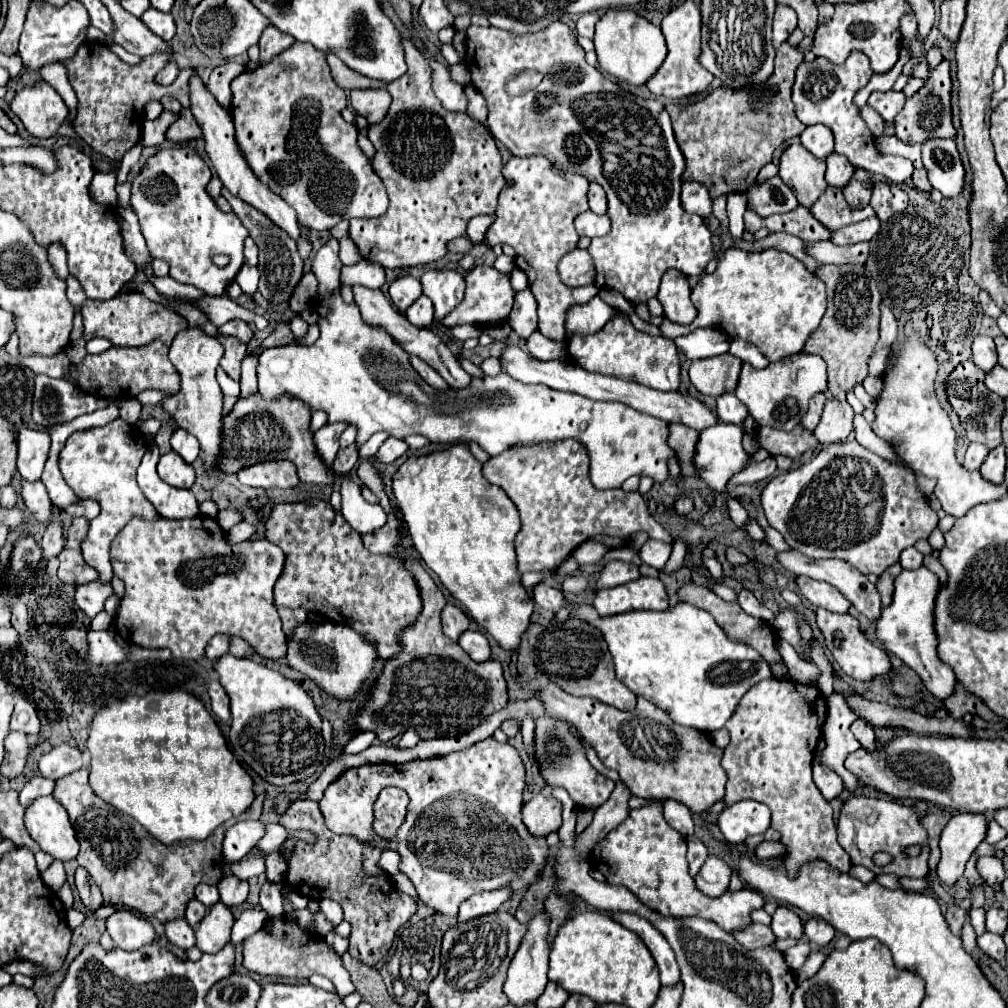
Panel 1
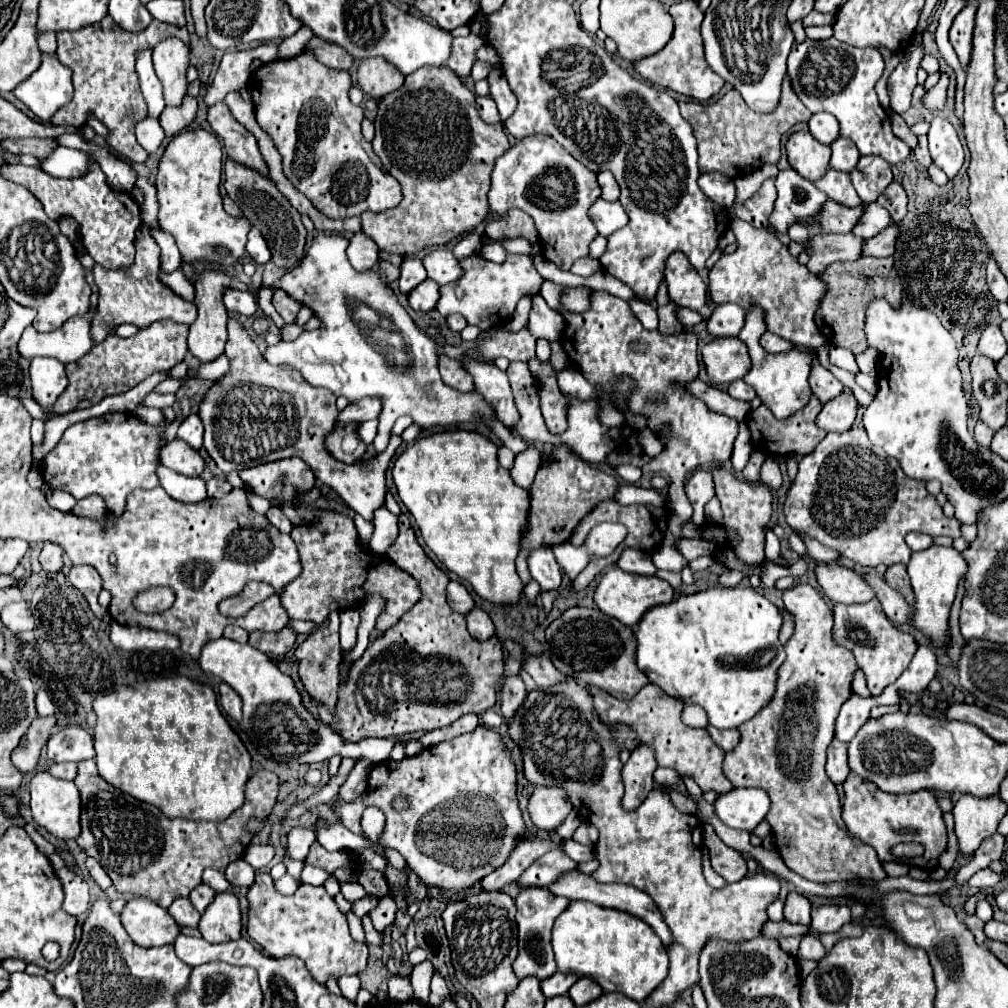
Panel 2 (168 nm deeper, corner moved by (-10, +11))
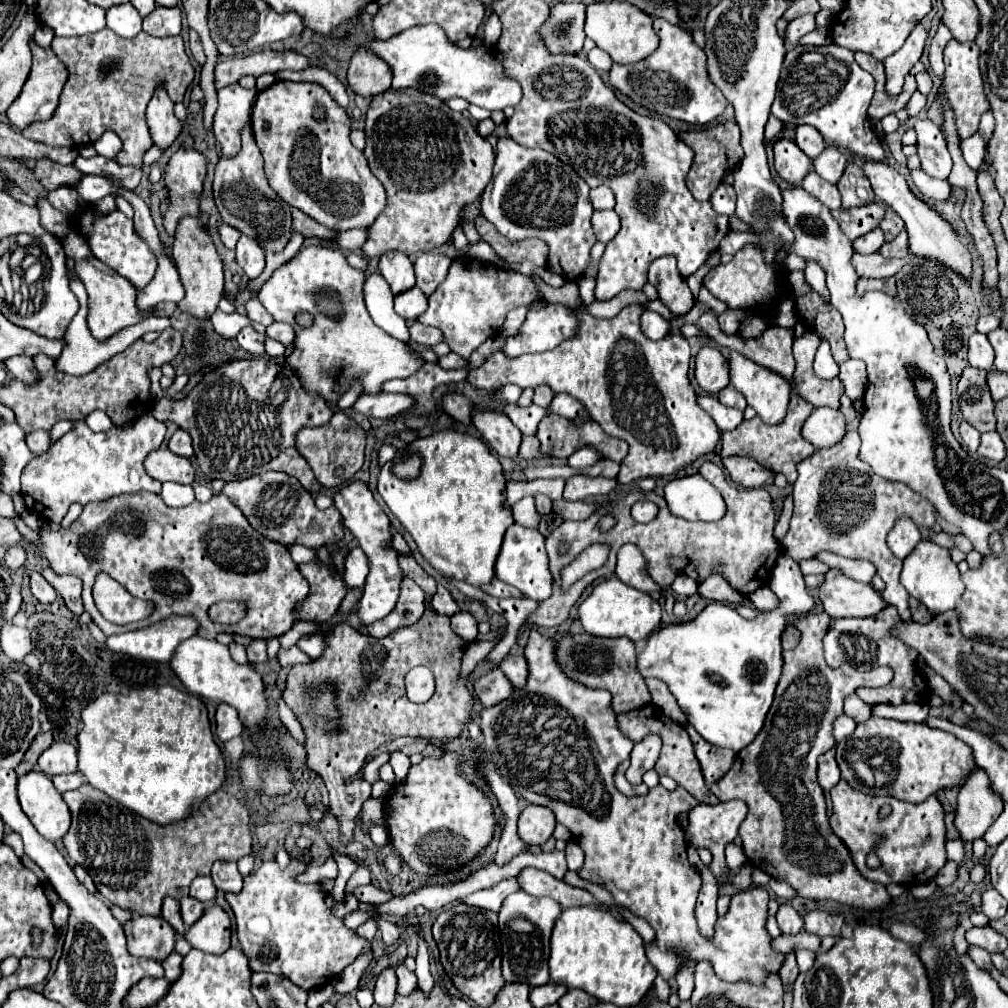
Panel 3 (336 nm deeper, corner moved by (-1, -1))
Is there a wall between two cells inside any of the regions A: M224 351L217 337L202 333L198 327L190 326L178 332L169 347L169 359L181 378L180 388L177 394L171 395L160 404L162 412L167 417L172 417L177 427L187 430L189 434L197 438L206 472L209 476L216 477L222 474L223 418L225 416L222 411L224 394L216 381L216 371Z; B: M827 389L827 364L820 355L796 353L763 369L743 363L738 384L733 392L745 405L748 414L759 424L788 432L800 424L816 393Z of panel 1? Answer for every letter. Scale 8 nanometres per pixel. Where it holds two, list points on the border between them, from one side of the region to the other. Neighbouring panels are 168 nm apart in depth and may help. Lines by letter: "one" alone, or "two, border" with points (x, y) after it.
A: one
B: one

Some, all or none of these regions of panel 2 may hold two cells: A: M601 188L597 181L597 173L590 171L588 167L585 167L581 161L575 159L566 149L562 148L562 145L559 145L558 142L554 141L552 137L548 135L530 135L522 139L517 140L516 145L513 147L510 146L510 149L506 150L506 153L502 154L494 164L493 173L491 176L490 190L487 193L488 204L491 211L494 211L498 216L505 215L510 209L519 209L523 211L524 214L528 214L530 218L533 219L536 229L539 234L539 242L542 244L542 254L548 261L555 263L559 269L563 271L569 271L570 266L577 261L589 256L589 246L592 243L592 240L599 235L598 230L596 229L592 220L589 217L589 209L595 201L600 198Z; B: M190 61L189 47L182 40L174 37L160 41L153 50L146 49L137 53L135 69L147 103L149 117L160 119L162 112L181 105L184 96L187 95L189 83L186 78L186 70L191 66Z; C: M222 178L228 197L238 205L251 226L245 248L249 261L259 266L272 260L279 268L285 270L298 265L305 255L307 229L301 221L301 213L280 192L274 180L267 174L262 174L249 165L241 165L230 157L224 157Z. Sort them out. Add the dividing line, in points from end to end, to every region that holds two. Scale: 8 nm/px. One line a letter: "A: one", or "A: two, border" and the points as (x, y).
A: one
B: two, border (153, 50), (151, 53), (152, 66), (162, 85), (162, 95), (166, 109)
C: two, border (251, 226), (253, 225), (259, 231), (268, 245), (271, 259)

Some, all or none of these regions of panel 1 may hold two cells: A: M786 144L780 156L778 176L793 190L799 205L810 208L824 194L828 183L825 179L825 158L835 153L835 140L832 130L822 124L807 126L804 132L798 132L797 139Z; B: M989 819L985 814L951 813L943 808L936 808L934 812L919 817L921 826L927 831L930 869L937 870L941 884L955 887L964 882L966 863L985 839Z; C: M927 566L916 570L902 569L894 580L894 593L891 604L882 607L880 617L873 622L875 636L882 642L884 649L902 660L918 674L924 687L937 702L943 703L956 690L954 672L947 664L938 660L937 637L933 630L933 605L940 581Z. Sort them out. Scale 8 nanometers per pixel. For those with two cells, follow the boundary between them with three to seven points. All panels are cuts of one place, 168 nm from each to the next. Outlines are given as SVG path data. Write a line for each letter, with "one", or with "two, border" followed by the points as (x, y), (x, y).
A: two, border (797, 138), (813, 155), (824, 160)
B: two, border (953, 813), (940, 832), (938, 839), (940, 857), (936, 864), (936, 869)
C: one

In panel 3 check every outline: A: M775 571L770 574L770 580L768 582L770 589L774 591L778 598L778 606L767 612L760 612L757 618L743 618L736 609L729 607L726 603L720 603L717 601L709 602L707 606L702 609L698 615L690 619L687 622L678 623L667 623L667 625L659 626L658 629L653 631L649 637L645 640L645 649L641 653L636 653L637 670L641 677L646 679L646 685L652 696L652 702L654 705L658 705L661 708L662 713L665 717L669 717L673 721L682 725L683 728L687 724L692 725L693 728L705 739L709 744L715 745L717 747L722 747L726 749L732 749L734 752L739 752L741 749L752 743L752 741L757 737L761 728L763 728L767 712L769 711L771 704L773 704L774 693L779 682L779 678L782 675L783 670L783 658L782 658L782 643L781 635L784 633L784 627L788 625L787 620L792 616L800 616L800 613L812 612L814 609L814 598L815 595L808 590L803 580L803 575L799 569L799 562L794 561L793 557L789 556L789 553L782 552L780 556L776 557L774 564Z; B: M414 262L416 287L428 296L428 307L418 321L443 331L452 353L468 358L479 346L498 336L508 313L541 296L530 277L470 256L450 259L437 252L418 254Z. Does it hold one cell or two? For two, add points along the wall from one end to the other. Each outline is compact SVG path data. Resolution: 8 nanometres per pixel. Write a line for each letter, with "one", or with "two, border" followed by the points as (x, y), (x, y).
A: two, border (646, 679), (648, 677), (659, 679), (667, 687), (678, 707), (686, 716), (688, 723)
B: two, border (452, 260), (447, 269), (446, 276), (428, 296)

